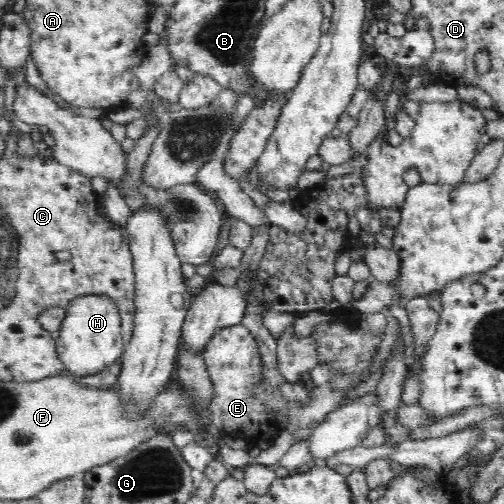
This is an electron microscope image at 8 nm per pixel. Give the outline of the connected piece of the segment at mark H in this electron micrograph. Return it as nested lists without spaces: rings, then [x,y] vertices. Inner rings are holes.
[[[86,295],[74,299],[65,309],[67,315],[55,344],[59,360],[72,377],[79,380],[98,375],[123,357],[126,343],[121,334],[120,315],[112,300],[104,295]]]

